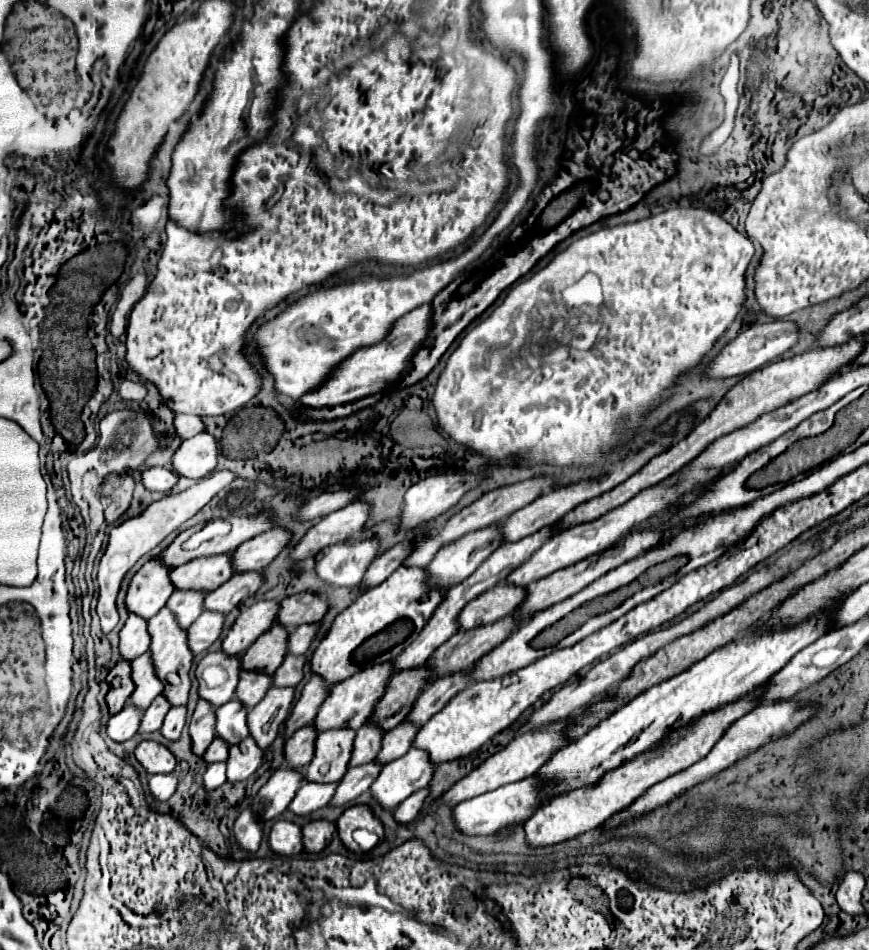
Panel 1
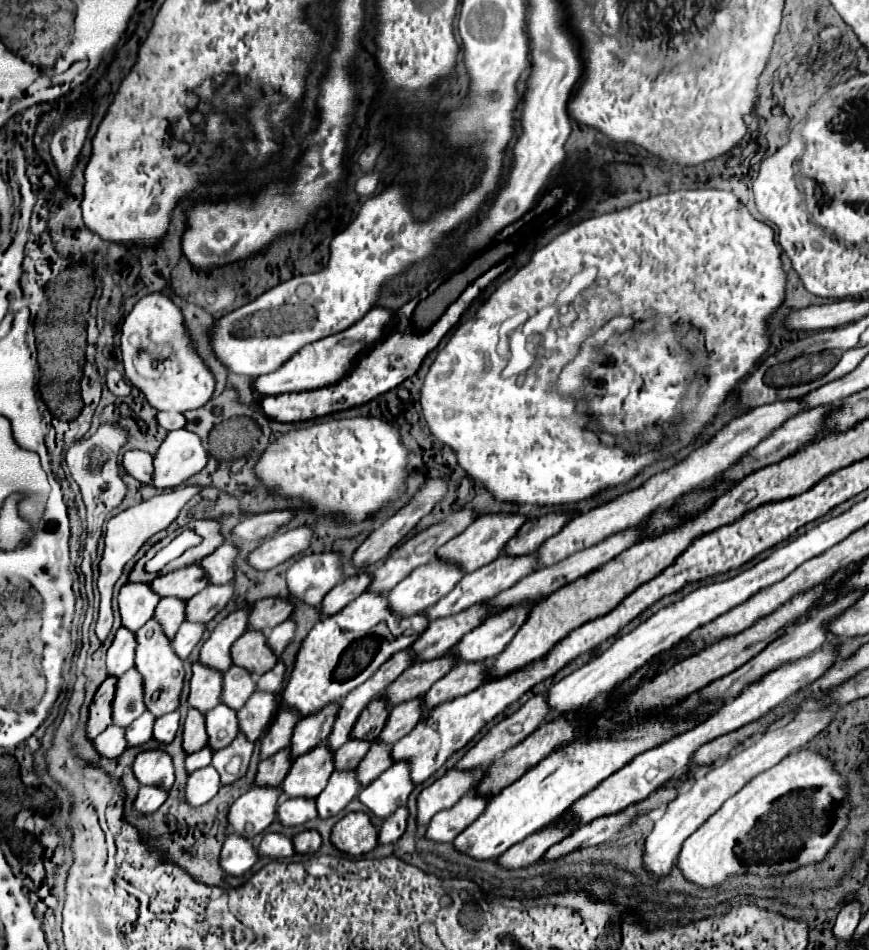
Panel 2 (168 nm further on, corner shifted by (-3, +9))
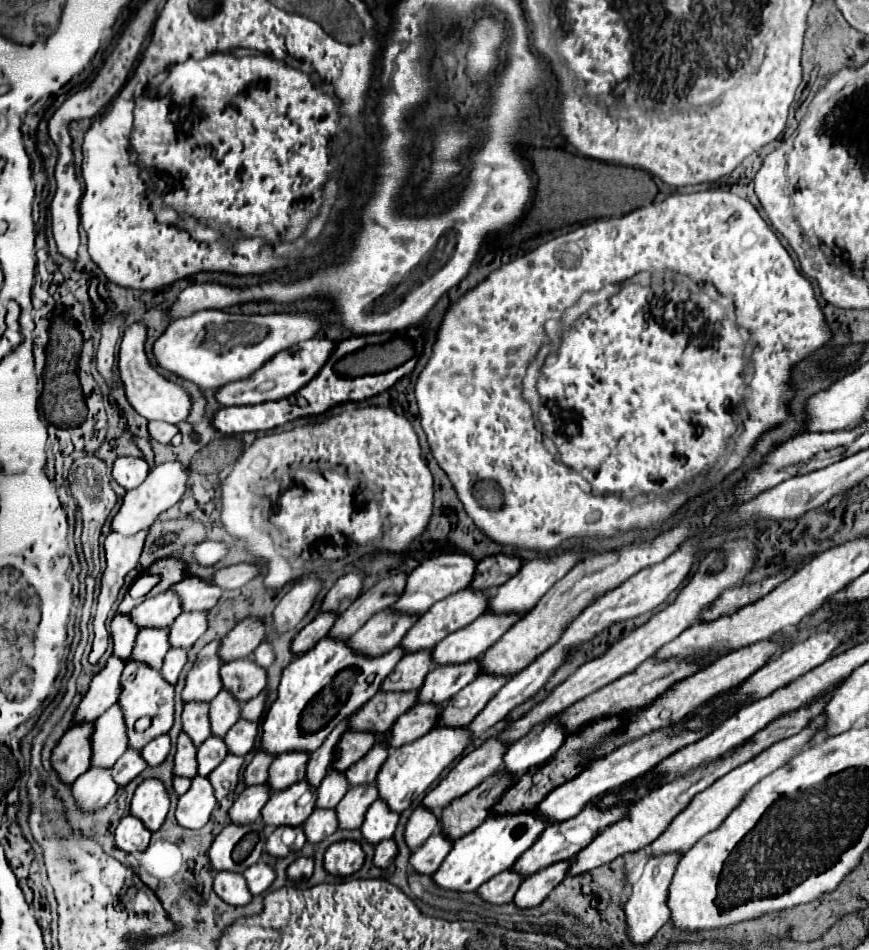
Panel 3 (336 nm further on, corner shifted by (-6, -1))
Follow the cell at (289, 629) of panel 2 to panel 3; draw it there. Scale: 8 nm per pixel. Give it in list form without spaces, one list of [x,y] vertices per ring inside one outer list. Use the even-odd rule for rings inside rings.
[[[268,642],[260,644],[256,650],[254,650],[254,662],[262,668],[268,668],[272,662],[274,662],[274,650]]]

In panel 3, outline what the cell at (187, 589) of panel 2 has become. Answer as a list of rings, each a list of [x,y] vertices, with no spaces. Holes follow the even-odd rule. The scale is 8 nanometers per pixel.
[[[166,590],[154,598],[146,598],[140,606],[136,606],[130,616],[140,628],[166,628],[182,614],[182,604],[174,596],[174,592]]]

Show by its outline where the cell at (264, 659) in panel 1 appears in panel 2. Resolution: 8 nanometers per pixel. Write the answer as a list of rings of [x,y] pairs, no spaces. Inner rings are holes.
[[[245,632],[233,646],[231,646],[231,662],[239,668],[245,668],[251,674],[265,674],[277,664],[277,656],[265,644],[263,634],[259,632]]]

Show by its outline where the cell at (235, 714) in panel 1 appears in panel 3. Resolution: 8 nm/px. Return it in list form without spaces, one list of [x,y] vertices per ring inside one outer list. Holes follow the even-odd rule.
[[[210,736],[200,748],[198,748],[198,774],[208,776],[228,754],[226,742],[220,736]]]

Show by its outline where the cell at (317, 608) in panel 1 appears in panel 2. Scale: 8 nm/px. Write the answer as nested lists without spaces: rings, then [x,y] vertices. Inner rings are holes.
[[[283,598],[257,600],[255,604],[251,604],[249,618],[247,618],[247,630],[267,632],[279,626],[279,622],[289,620],[291,612],[293,612],[291,600],[283,600]]]

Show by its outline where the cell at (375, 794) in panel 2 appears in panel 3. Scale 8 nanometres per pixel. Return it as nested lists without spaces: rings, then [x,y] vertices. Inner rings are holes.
[[[376,800],[374,806],[368,808],[364,824],[362,824],[362,836],[370,844],[378,844],[384,838],[390,838],[396,830],[398,824],[398,814],[386,806],[384,800]]]

